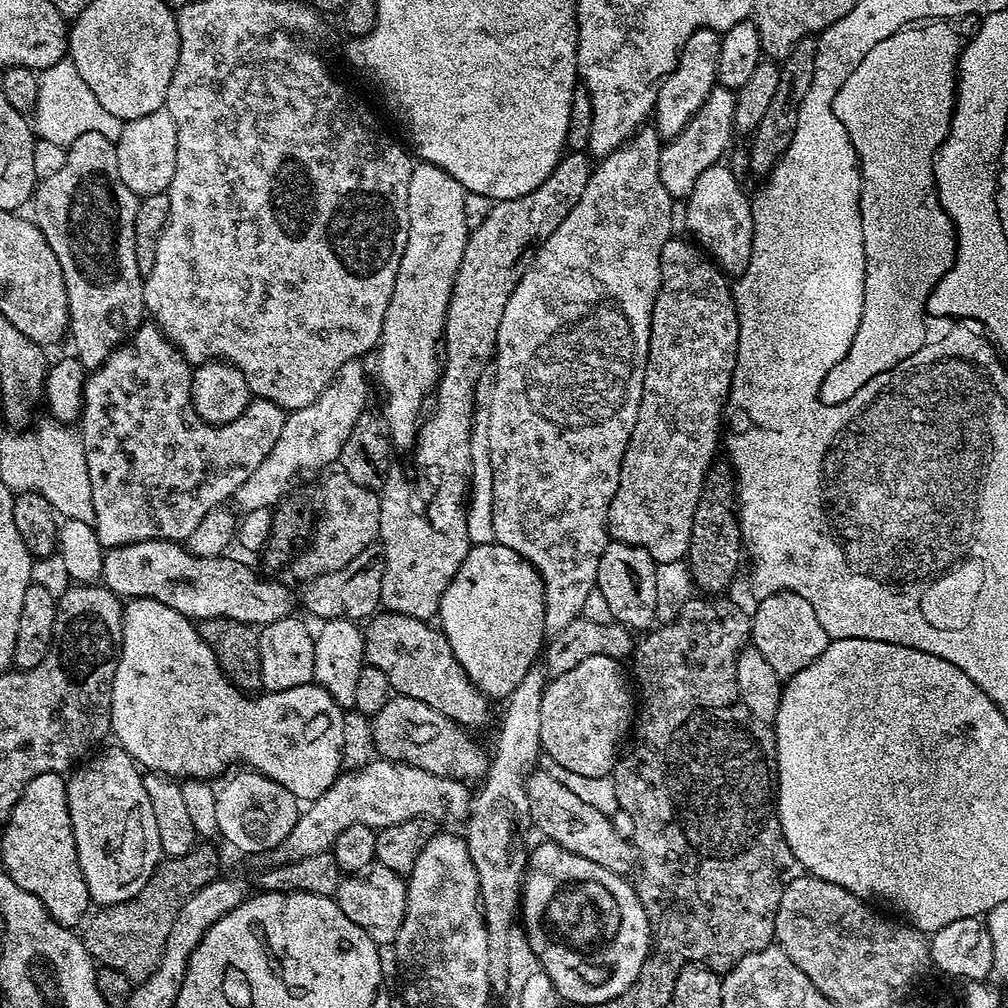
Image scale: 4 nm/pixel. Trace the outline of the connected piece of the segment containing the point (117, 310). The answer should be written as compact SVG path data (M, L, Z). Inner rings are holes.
M97 132L82 134L78 138L74 138L74 142L67 145L67 149L66 163L62 166L62 170L57 170L55 174L50 174L50 178L40 180L37 183L36 191L30 201L30 209L32 208L30 216L38 226L38 230L42 230L46 242L50 242L50 250L54 250L54 258L58 258L58 266L62 266L62 274L66 282L66 298L68 299L68 332L70 333L70 340L72 336L73 346L76 347L74 356L85 370L91 370L104 364L108 355L114 349L119 348L136 331L146 316L144 311L144 276L138 266L138 260L134 258L134 218L136 217L138 197L130 191L126 182L120 180L118 154L115 143L110 138Z

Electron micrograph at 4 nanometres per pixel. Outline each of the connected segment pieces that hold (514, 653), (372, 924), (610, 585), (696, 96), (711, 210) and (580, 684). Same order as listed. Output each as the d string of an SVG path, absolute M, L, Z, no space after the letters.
M493 542L491 544L478 544L469 547L462 566L456 571L454 578L450 582L450 586L442 594L438 613L439 620L441 624L439 624L439 627L442 629L444 637L450 642L450 650L454 650L454 658L458 658L462 670L472 680L472 683L489 698L495 698L495 696L506 698L516 689L518 682L522 682L522 678L534 667L538 657L541 655L542 645L546 640L546 633L544 631L544 584L540 581L540 576L534 570L534 566L530 562L523 560L518 553L506 546Z
M375 862L367 864L360 872L345 875L339 881L334 893L336 905L363 930L364 935L372 941L373 945L391 945L395 941L400 922L404 917L405 896L408 885L401 873L394 872Z
M612 540L605 544L598 558L595 591L600 592L602 598L606 598L615 623L623 624L629 630L648 630L657 623L658 589L654 587L656 566L657 563L650 553L638 546L623 544L621 540Z
M699 28L686 38L680 47L680 56L676 59L676 69L660 81L656 90L654 109L654 127L662 138L671 138L680 133L706 102L706 98L717 87L716 71L718 70L718 50L721 33L712 28Z
M727 165L708 167L694 182L691 194L685 199L684 210L687 231L717 264L717 267L732 276L740 275L749 262L752 249L752 207L749 197L743 192Z
M595 656L578 662L574 670L566 670L566 674L551 677L545 683L540 706L543 755L576 775L594 778L611 773L618 759L616 747L623 736L625 739L634 716L634 696L628 693L629 681L625 669L623 672L620 667L619 660Z

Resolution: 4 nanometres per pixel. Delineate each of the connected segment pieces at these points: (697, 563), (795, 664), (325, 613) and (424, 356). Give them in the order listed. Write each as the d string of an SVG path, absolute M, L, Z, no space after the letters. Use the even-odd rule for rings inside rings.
M713 463L704 475L704 489L694 510L694 530L690 530L690 546L686 563L693 585L704 594L724 594L740 568L742 537L738 512L734 507L734 473L727 463Z
M775 592L763 597L759 603L756 613L753 611L750 616L752 621L750 644L758 650L758 654L762 654L762 658L766 658L766 662L770 662L771 669L781 678L793 676L799 668L805 668L829 644L830 638L826 630L822 630L822 622L818 622L814 606L810 606L810 602L806 602L806 598L802 598L797 592Z
M372 548L362 550L355 564L347 564L342 570L334 570L330 574L322 574L318 578L307 581L303 585L305 610L310 615L317 616L317 621L320 622L342 619L364 622L377 615L381 607L380 595L382 594L384 565L381 557L372 556L373 554Z
M423 162L413 165L407 184L406 235L399 253L400 265L384 315L380 342L374 352L374 380L380 383L380 392L384 395L382 420L389 441L397 449L411 449L415 445L426 401L433 395L440 378L446 310L470 231L464 196L464 187L440 167Z

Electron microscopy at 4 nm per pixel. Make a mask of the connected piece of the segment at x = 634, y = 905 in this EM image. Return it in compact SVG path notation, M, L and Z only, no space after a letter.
M540 842L529 854L524 889L518 892L518 902L526 902L526 910L518 910L525 926L522 932L543 968L552 968L564 980L572 976L561 1001L594 1006L614 998L612 992L576 992L580 976L588 980L592 968L600 976L608 972L612 988L620 984L629 988L635 982L650 948L650 929L635 887L624 879L590 858L566 854L565 848L558 852L558 845L551 842Z

